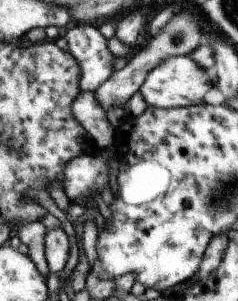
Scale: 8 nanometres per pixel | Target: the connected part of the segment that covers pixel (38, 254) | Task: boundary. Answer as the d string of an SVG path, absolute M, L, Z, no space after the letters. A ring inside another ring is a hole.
M35 221L29 225L21 225L16 228L16 234L21 242L28 247L29 256L36 262L39 270L46 276L50 277L51 269L46 259L46 236L49 227L40 221Z

